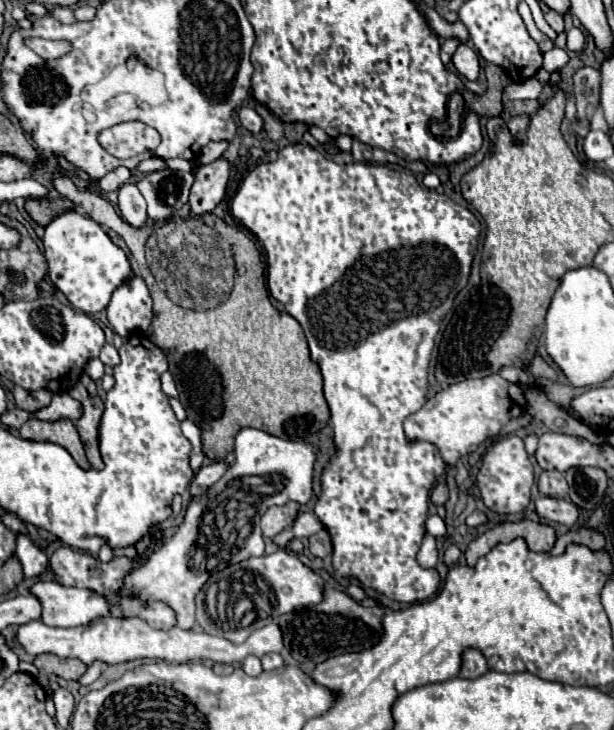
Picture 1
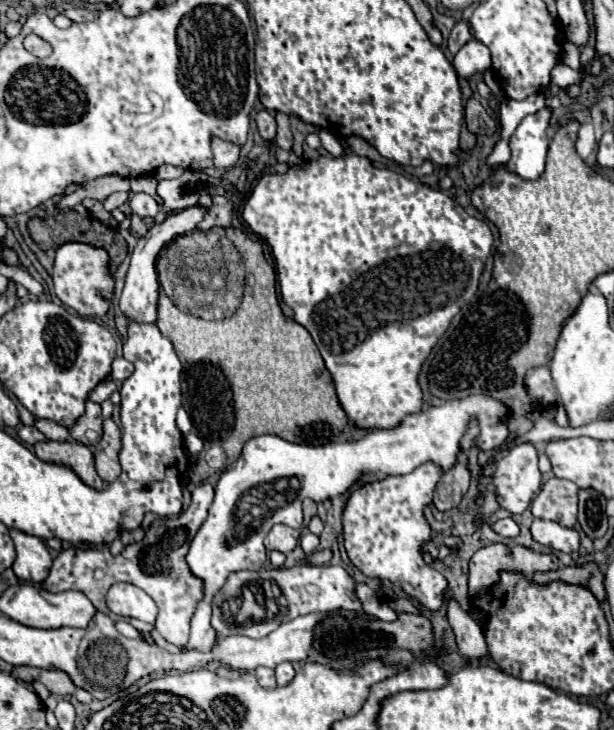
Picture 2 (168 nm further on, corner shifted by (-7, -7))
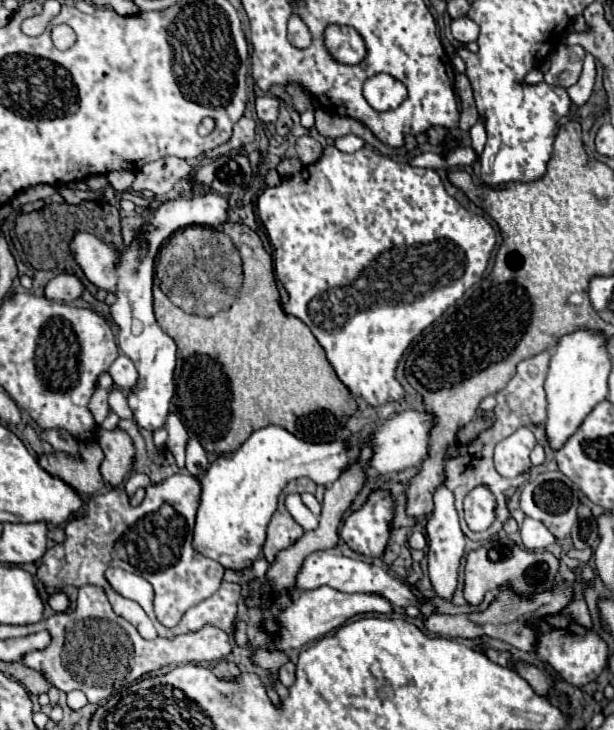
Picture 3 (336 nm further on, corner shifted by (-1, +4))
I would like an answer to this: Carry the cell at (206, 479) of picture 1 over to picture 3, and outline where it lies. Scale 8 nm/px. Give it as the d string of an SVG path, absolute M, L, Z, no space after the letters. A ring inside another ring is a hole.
M174 474L158 484L150 484L146 488L146 498L140 506L130 506L124 488L112 488L106 492L106 496L90 496L90 502L82 514L72 518L66 524L66 540L62 544L54 544L46 554L42 556L38 564L38 580L44 584L44 590L48 594L46 604L54 612L64 612L70 608L70 598L62 592L62 586L84 586L84 584L96 584L104 588L112 610L134 624L138 632L144 638L156 638L152 620L146 616L140 604L134 600L126 600L118 596L108 580L104 578L106 568L118 566L130 572L142 574L156 590L156 616L164 626L176 626L182 618L182 614L198 604L200 600L208 598L216 592L216 588L222 582L224 568L202 554L198 554L192 548L192 530L194 530L194 518L200 504L200 482L190 474ZM168 504L174 508L176 514L160 514L160 508ZM126 532L136 532L134 536L124 536ZM148 536L158 536L166 540L146 540ZM114 544L130 544L130 560L116 560L112 556Z

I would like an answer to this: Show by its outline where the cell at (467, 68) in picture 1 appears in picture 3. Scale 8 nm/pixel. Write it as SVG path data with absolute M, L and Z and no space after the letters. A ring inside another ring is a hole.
M460 16L452 20L452 36L460 42L460 44L468 44L472 40L478 38L478 24L474 20L470 20L468 16Z

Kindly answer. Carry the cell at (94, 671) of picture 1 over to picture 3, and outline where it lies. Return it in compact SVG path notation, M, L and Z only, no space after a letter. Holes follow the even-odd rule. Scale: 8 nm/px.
M74 690L74 692L70 692L70 694L68 694L68 706L70 706L72 710L80 710L80 708L84 708L86 704L88 704L88 700L86 700L84 692Z

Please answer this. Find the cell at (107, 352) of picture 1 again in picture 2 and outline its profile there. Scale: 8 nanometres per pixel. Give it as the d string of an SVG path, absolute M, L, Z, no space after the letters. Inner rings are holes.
M116 357L114 363L112 363L112 379L118 379L118 381L124 381L130 373L134 371L134 365L130 361L126 361L124 357Z

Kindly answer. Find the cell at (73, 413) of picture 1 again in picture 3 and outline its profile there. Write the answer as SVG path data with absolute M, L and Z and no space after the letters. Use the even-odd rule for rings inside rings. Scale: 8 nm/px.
M98 388L90 400L90 410L94 414L96 424L102 424L102 420L110 414L110 404L108 404L108 390Z

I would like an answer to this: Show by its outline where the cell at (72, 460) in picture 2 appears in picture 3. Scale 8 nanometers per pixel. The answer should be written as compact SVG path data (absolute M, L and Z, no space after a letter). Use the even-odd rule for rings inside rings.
M80 442L80 454L82 462L74 460L68 454L52 454L52 456L38 456L40 466L54 478L60 478L62 482L70 484L78 494L94 494L104 488L104 478L100 474L102 464L102 450L96 442L84 444Z

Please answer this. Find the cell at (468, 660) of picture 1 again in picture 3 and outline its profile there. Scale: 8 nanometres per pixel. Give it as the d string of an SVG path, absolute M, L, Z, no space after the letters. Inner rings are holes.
M438 486L434 490L434 510L426 522L426 538L428 538L428 554L426 556L428 556L430 582L438 596L442 596L444 600L450 600L456 590L458 566L460 566L460 558L464 554L466 536L462 534L460 524L458 524L458 514L454 508L454 494L446 486Z

